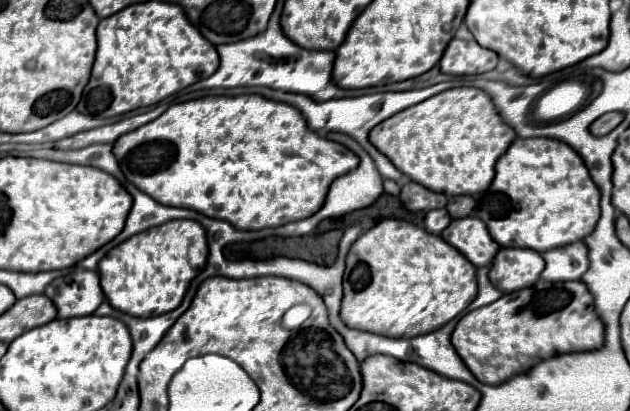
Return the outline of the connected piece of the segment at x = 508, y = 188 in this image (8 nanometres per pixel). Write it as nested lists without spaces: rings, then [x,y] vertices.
[[[547,137],[515,139],[503,157],[499,157],[495,171],[497,173],[491,187],[477,199],[475,215],[485,221],[491,237],[500,247],[527,247],[543,253],[573,241],[581,241],[595,229],[599,221],[601,191],[591,179],[581,155],[567,143]]]

